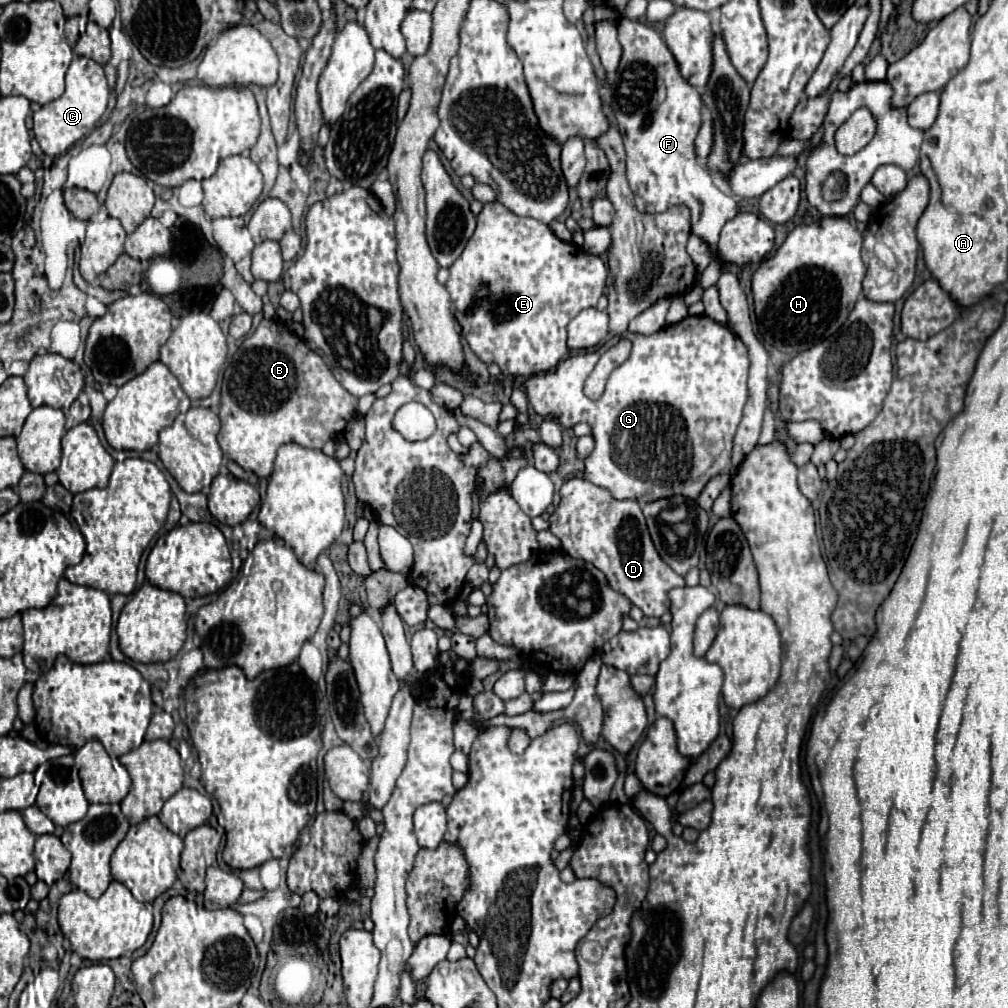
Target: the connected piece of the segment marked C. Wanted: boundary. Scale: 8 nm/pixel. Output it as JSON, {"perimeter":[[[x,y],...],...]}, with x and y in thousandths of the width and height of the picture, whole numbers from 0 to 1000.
{"perimeter":[[[73,57],[65,70],[65,90],[62,96],[42,104],[34,112],[34,136],[40,142],[42,150],[50,156],[65,152],[77,138],[85,136],[99,120],[107,106],[109,88],[105,84],[102,65],[87,57]]]}

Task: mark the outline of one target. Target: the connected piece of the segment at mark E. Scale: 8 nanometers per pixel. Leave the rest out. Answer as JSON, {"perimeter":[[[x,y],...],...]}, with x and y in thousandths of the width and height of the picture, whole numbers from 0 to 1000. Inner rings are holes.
{"perimeter":[[[494,199],[482,201],[474,213],[474,223],[458,253],[446,265],[442,287],[446,291],[446,307],[454,316],[468,348],[482,360],[494,360],[496,368],[506,374],[526,374],[542,370],[554,362],[563,350],[562,322],[571,311],[591,305],[601,285],[603,267],[591,253],[583,253],[567,241],[556,239],[544,223],[514,215]]]}

